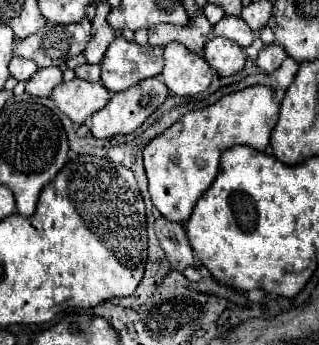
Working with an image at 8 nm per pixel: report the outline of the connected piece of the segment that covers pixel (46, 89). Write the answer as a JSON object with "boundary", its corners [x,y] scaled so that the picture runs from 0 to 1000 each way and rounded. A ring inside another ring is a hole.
{"boundary":[[[125,197],[94,232],[82,232],[82,267],[100,278],[157,278],[157,267],[194,238],[188,197]]]}

